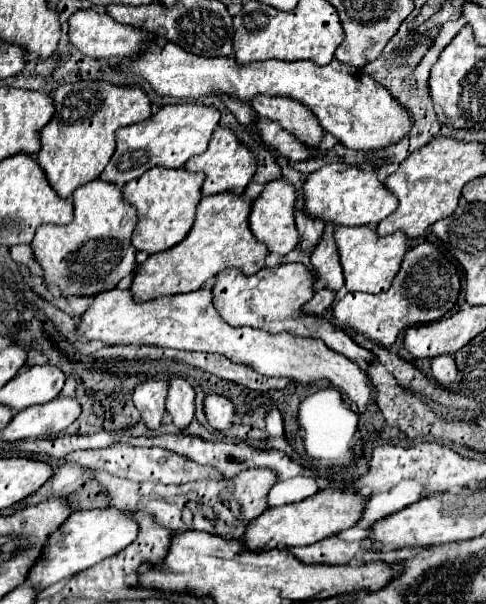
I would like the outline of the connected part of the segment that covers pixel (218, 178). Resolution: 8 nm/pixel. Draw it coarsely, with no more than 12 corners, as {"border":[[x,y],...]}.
{"border":[[229,128],[185,164],[205,172],[203,194],[243,192],[257,156]]}

